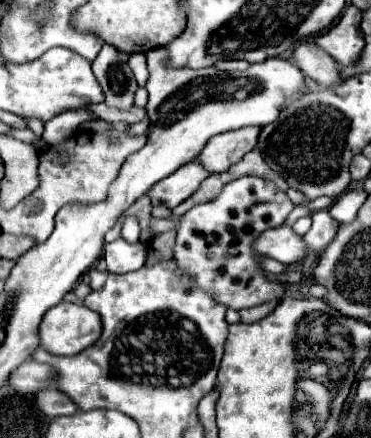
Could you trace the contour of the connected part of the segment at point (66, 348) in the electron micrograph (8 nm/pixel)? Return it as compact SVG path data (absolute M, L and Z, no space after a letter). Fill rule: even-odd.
M61 302L51 308L39 326L41 348L57 356L73 356L87 350L101 336L101 316L85 304Z

